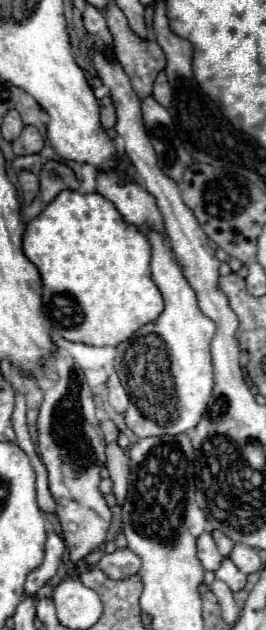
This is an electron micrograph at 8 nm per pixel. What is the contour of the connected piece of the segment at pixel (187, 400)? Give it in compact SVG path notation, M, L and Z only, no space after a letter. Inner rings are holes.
M149 231L147 239L153 253L151 275L163 295L165 309L153 323L143 325L127 341L119 343L115 355L115 371L123 377L131 399L131 405L125 411L125 425L139 439L187 433L199 423L213 391L209 345L215 335L215 323L199 311L195 291L183 277L167 237Z

